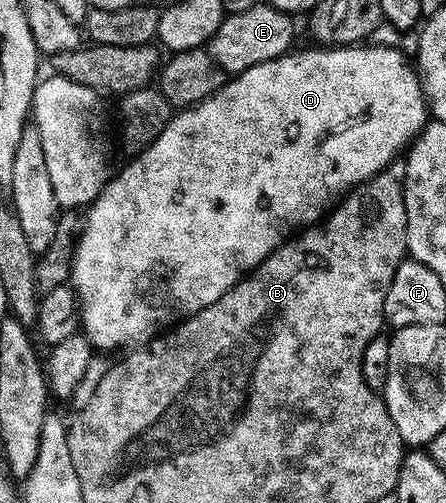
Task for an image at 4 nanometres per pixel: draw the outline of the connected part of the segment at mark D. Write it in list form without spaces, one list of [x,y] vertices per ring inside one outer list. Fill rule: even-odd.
[[[311,46],[308,52],[295,52],[296,50],[288,51],[282,56],[278,56],[275,60],[269,62],[261,62],[257,66],[249,66],[249,70],[232,75],[227,83],[221,86],[221,90],[217,90],[209,98],[205,98],[200,104],[195,104],[192,108],[184,108],[176,111],[170,122],[165,126],[165,130],[161,130],[161,134],[157,134],[157,138],[144,152],[138,153],[123,169],[116,171],[108,180],[103,192],[94,202],[86,209],[85,219],[81,224],[81,231],[78,233],[77,239],[74,241],[73,247],[75,256],[71,260],[71,279],[70,287],[75,290],[75,297],[79,300],[79,310],[81,313],[81,332],[86,336],[92,349],[102,350],[104,353],[111,354],[114,348],[123,348],[122,350],[131,350],[136,346],[142,346],[148,340],[154,340],[156,336],[168,331],[172,326],[184,321],[192,312],[200,312],[205,306],[209,306],[213,302],[217,302],[217,298],[221,298],[221,294],[225,294],[233,287],[237,281],[242,280],[247,273],[252,272],[265,257],[273,254],[282,244],[287,243],[292,239],[293,233],[296,230],[306,230],[316,222],[322,221],[325,216],[323,207],[327,210],[334,209],[352,190],[364,184],[365,181],[375,177],[379,172],[390,169],[391,165],[396,163],[399,151],[402,153],[414,141],[415,137],[423,131],[429,120],[429,109],[427,101],[423,94],[423,85],[419,83],[419,73],[411,64],[402,56],[398,47],[376,47],[368,46]]]

